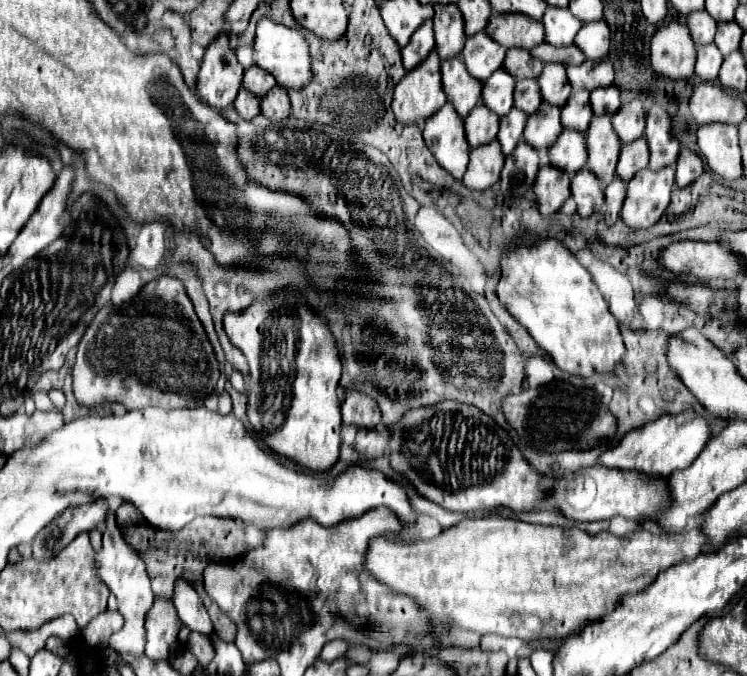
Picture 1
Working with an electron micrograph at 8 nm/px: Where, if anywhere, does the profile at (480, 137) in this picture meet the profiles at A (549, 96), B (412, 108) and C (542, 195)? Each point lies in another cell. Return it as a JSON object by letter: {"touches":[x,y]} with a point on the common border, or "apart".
{"A":"apart","B":"apart","C":"apart"}

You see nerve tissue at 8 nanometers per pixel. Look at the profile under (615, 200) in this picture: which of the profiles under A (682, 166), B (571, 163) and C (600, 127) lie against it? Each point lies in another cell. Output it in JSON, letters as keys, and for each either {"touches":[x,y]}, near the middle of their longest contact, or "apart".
{"A":"apart","B":"apart","C":{"touches":[610,181]}}

